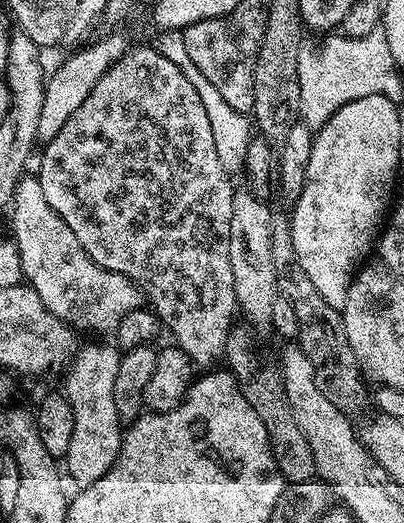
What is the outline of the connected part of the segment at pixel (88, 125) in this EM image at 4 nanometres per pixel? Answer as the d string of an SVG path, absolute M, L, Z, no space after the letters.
M152 44L133 45L96 81L90 96L82 100L82 108L78 108L78 112L74 112L74 116L70 116L66 124L62 124L62 132L58 132L54 140L46 143L43 150L38 177L42 184L42 196L46 196L46 204L50 204L50 208L58 212L58 216L62 216L66 224L70 224L70 232L78 236L78 244L82 244L82 248L99 266L126 276L138 287L147 305L160 319L163 329L172 333L171 341L179 346L182 352L186 352L193 367L215 367L216 358L224 358L224 345L233 325L232 317L235 319L238 314L234 296L234 272L230 272L230 216L234 185L232 186L233 179L229 172L224 170L218 160L209 117L206 116L206 108L203 107L197 89L190 84L183 72L160 55Z

